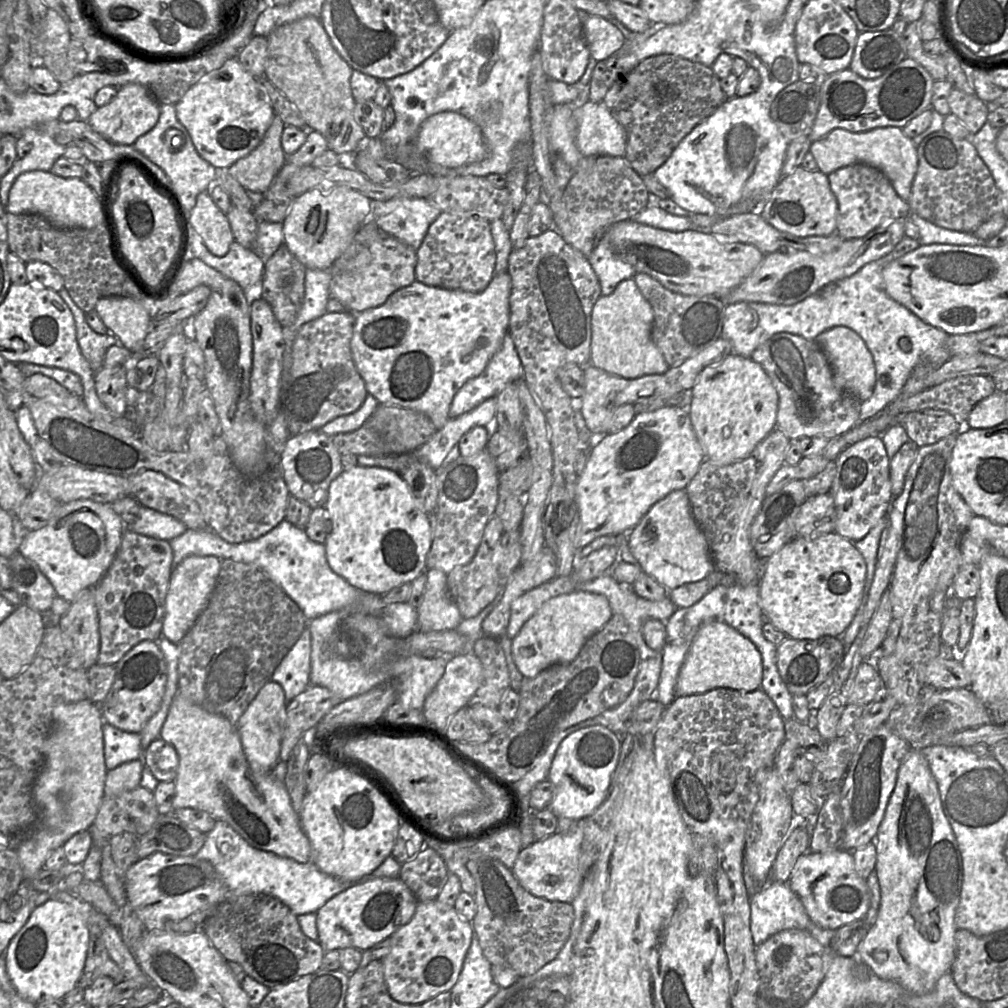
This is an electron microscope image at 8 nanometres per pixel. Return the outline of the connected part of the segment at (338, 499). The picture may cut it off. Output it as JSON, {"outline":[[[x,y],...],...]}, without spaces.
{"outline":[[[360,465],[343,470],[330,483],[324,508],[332,523],[332,530],[324,542],[327,562],[337,575],[358,590],[384,595],[396,586],[411,583],[425,572],[433,539],[432,517],[419,509],[410,487],[397,472]]]}

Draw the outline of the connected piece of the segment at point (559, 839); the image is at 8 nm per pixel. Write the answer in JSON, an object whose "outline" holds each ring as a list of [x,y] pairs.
{"outline":[[[577,825],[567,833],[554,833],[520,851],[511,872],[530,894],[548,901],[571,903],[582,885],[580,849],[583,832]]]}

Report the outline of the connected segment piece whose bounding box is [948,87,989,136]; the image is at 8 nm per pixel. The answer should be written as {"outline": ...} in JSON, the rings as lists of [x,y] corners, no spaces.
{"outline":[[[953,87],[948,96],[948,105],[950,113],[963,122],[971,136],[987,122],[989,106],[976,94],[967,94]]]}

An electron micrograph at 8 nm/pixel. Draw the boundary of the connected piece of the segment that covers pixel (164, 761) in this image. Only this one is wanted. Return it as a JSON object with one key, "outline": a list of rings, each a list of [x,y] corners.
{"outline":[[[159,737],[144,751],[143,762],[158,781],[174,781],[177,776],[177,752],[171,744]]]}

